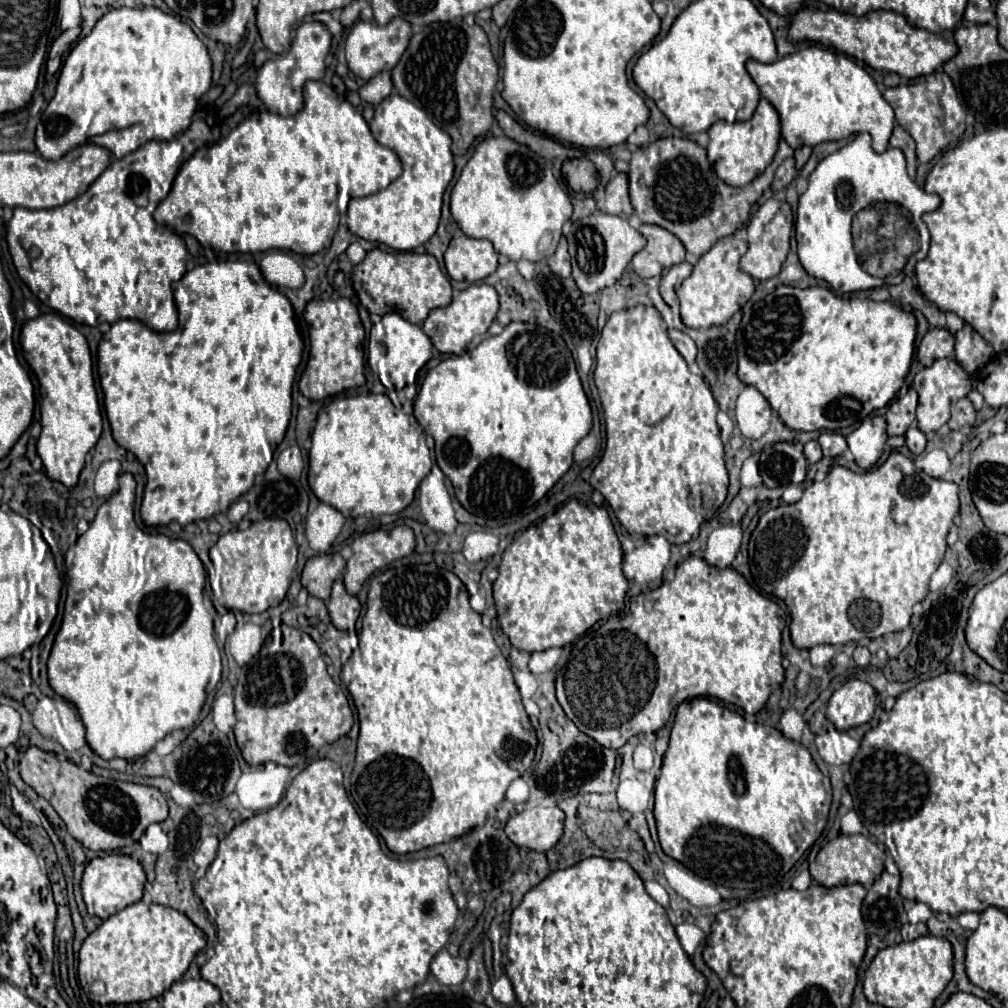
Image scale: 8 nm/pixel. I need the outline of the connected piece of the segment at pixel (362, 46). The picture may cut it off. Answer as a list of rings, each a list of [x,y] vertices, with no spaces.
[[[394,18],[386,26],[356,20],[354,26],[350,28],[350,34],[346,36],[346,62],[348,62],[348,68],[354,72],[354,76],[358,76],[362,80],[370,80],[378,72],[384,72],[384,70],[390,72],[394,68],[394,64],[400,60],[402,52],[408,48],[410,36],[412,36],[410,24],[402,18]]]

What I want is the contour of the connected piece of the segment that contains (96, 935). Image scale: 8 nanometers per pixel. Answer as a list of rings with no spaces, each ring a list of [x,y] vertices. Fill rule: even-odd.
[[[136,902],[120,912],[116,912],[114,916],[110,916],[108,920],[104,920],[82,944],[80,948],[80,964],[78,964],[78,978],[80,984],[84,988],[84,992],[100,1002],[100,1004],[130,1004],[130,1002],[146,1002],[152,998],[158,998],[164,994],[166,988],[170,988],[170,984],[178,982],[184,972],[188,970],[192,958],[206,946],[206,934],[194,926],[194,922],[168,906],[160,906],[160,904],[150,904],[146,906],[144,902]],[[92,982],[104,982],[106,986],[106,994],[104,996],[96,996],[90,992]]]

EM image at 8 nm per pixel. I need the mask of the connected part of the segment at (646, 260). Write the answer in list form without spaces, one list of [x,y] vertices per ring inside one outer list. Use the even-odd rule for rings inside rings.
[[[642,224],[638,230],[648,240],[648,244],[632,258],[632,270],[640,278],[660,276],[664,268],[684,262],[686,250],[672,232],[654,224]]]

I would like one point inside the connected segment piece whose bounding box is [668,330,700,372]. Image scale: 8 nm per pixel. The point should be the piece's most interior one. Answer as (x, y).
(684, 344)

